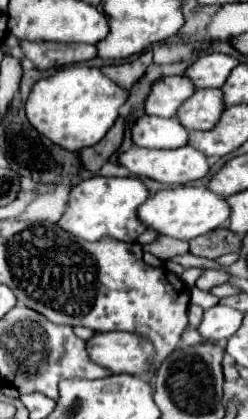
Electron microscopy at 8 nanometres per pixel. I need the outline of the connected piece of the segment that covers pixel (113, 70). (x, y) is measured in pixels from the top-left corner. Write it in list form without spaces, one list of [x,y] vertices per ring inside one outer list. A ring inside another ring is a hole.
[[[142,52],[136,60],[130,62],[122,62],[122,64],[112,64],[112,66],[104,66],[100,68],[100,72],[110,78],[112,82],[116,82],[120,88],[130,90],[134,86],[134,82],[146,72],[146,68],[152,64],[152,52]]]

